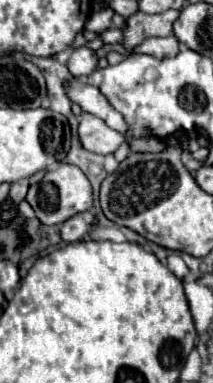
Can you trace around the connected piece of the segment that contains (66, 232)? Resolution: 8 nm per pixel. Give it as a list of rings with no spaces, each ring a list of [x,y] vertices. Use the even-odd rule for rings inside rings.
[[[76,214],[74,218],[66,220],[62,226],[60,226],[60,234],[62,234],[62,240],[64,242],[78,242],[82,238],[86,238],[88,234],[88,224],[84,220],[82,214]]]

